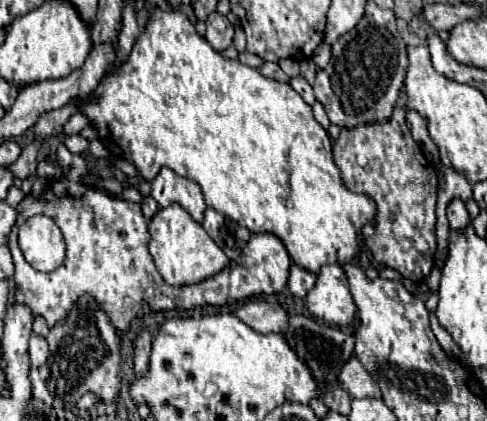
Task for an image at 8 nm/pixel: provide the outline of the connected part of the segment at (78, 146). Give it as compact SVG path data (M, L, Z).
M71 135L65 139L67 149L71 149L71 153L83 153L85 149L89 149L89 141L81 135Z

